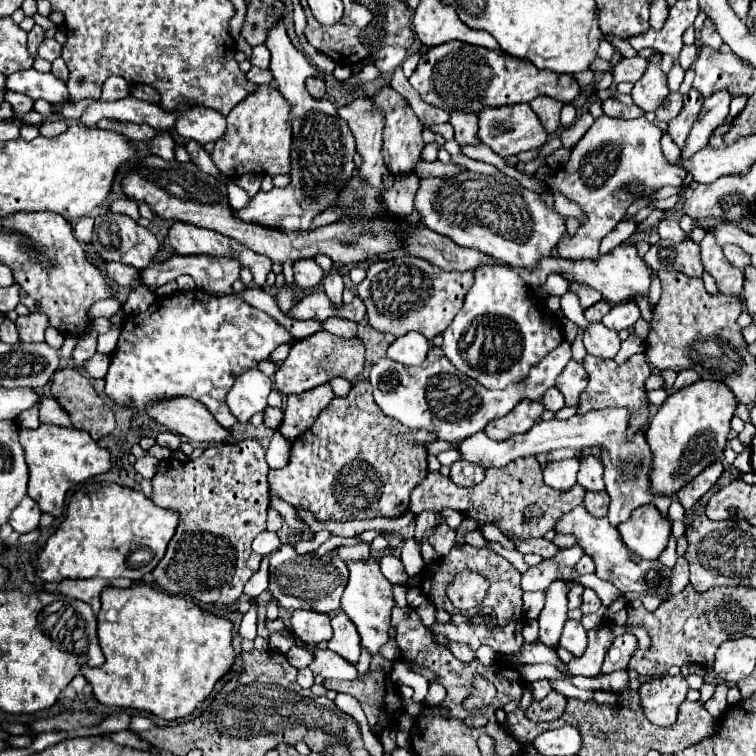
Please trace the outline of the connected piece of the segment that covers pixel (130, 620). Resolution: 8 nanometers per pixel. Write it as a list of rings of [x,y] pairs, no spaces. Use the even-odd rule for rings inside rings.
[[[148,584],[104,588],[102,608],[98,612],[98,640],[106,656],[106,664],[100,668],[82,668],[84,678],[92,684],[96,700],[106,706],[142,710],[164,720],[186,718],[192,714],[234,664],[232,622],[228,618],[214,616],[190,600],[156,590]]]

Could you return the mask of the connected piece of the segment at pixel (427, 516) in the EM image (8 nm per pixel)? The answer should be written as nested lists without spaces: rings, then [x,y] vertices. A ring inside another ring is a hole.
[[[422,512],[416,520],[416,532],[414,532],[414,538],[416,540],[422,540],[424,532],[430,528],[430,526],[438,526],[440,522],[440,514],[434,514],[434,512]]]

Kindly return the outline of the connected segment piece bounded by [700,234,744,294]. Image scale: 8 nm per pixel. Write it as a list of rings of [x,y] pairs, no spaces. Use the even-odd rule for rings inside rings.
[[[706,234],[706,238],[702,240],[700,244],[702,248],[702,264],[704,264],[704,270],[708,270],[716,284],[718,284],[718,290],[722,294],[742,294],[742,288],[744,288],[744,272],[736,266],[732,266],[722,248],[714,242],[714,236],[712,234]]]

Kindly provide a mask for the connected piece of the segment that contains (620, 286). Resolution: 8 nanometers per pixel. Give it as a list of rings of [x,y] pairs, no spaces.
[[[616,246],[612,252],[608,252],[606,256],[600,256],[594,262],[590,262],[590,260],[546,258],[546,262],[542,262],[540,268],[542,268],[544,274],[560,272],[568,280],[584,282],[584,284],[598,290],[610,304],[626,302],[626,300],[634,298],[636,294],[648,294],[650,282],[652,282],[652,274],[654,274],[654,270],[650,266],[646,266],[646,262],[638,256],[636,246]]]

